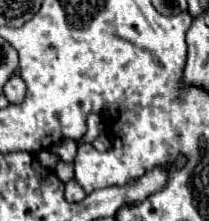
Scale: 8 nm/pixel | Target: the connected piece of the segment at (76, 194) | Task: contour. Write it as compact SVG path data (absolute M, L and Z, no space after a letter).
M77 181L65 183L65 199L69 203L79 203L81 199L85 199L85 191L81 189L81 185Z

